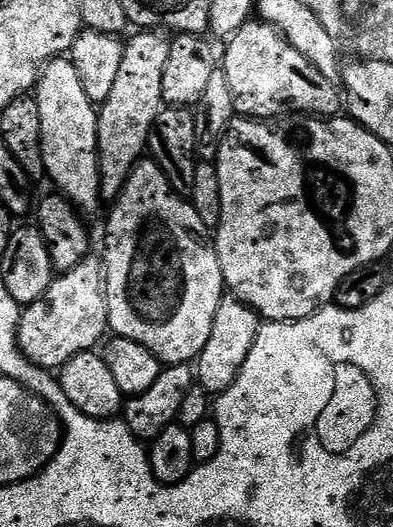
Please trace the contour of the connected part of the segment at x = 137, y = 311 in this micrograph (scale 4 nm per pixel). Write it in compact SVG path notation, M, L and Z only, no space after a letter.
M152 160L138 162L136 168L131 172L123 192L112 203L109 214L109 223L105 226L105 254L103 253L103 265L105 267L105 299L107 300L107 312L109 313L109 330L118 338L135 340L135 344L143 344L143 348L150 350L163 364L180 366L192 363L203 352L203 344L207 344L211 337L211 328L215 324L215 312L219 312L221 299L226 297L227 287L223 268L219 264L219 256L214 243L211 241L211 230L199 220L199 212L195 212L192 201L181 198L173 191L163 168Z

